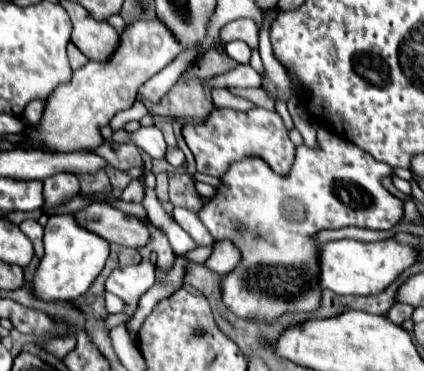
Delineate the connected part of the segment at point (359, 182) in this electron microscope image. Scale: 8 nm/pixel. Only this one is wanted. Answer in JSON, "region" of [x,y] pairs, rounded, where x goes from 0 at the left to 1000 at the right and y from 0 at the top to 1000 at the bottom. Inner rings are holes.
{"region":[[[752,342],[748,353],[748,375],[752,375],[752,402],[729,402],[719,391],[710,391],[700,402],[700,418],[696,418],[696,434],[691,434],[691,450],[682,461],[677,477],[663,477],[653,472],[639,450],[630,450],[630,439],[620,439],[620,429],[611,423],[583,423],[583,429],[568,429],[568,434],[554,434],[545,439],[545,450],[535,456],[535,466],[521,477],[521,493],[512,499],[512,526],[498,531],[479,563],[469,569],[469,590],[474,601],[488,612],[488,623],[498,628],[498,639],[507,650],[545,650],[564,677],[568,677],[568,704],[559,709],[559,720],[535,736],[517,774],[521,774],[521,806],[526,806],[526,822],[559,854],[578,860],[578,865],[606,865],[606,871],[639,871],[649,860],[658,860],[663,849],[672,844],[738,844],[757,827],[757,774],[752,774],[752,650],[743,644],[743,633],[762,617],[804,617],[804,612],[823,612],[823,606],[837,606],[837,612],[854,612],[877,620],[917,620],[932,609],[950,585],[953,547],[946,536],[927,531],[913,509],[903,509],[899,499],[899,482],[903,477],[917,477],[922,472],[922,450],[913,439],[894,439],[884,429],[875,429],[875,418],[866,418],[866,407],[837,396],[823,375],[795,364],[795,358],[781,358],[771,353],[767,342]]]}

